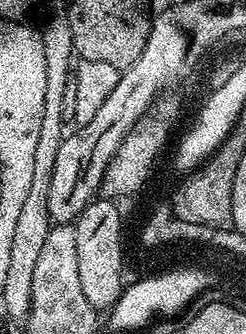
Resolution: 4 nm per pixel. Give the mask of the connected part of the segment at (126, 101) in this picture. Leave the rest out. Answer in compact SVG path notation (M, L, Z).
M144 54L140 60L122 69L113 94L105 98L101 110L93 114L88 124L66 137L63 145L57 150L57 162L53 162L53 174L49 182L47 209L55 224L70 224L79 219L84 208L96 199L97 189L103 180L103 172L110 166L119 144L126 136L128 129L147 113L147 107L155 100L155 94L161 90L158 80L159 56Z

